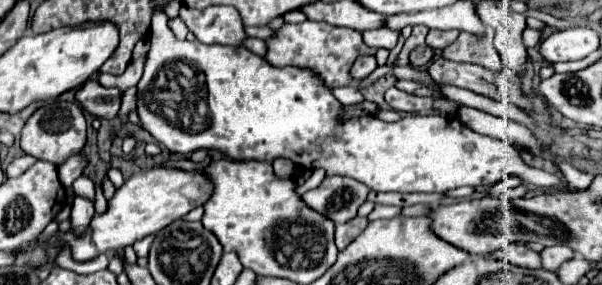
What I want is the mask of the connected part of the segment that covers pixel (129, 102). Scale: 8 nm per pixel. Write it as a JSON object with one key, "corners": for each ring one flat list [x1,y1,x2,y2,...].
{"corners":[[129,88,125,94,123,94,123,104,121,104,121,110,119,110,119,120,121,124,127,122,127,114,135,110,135,88]]}

